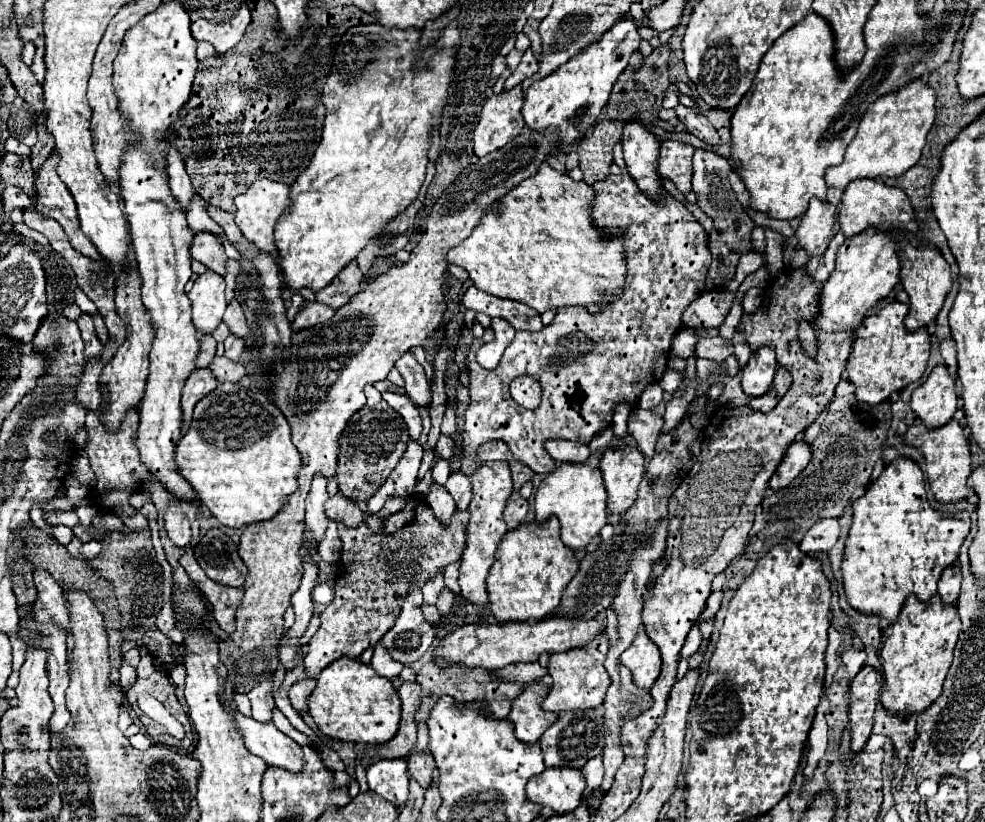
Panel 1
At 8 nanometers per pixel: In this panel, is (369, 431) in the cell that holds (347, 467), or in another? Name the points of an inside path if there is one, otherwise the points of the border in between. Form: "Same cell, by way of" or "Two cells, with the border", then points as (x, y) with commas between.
Same cell, by way of (353, 467), (357, 455)

